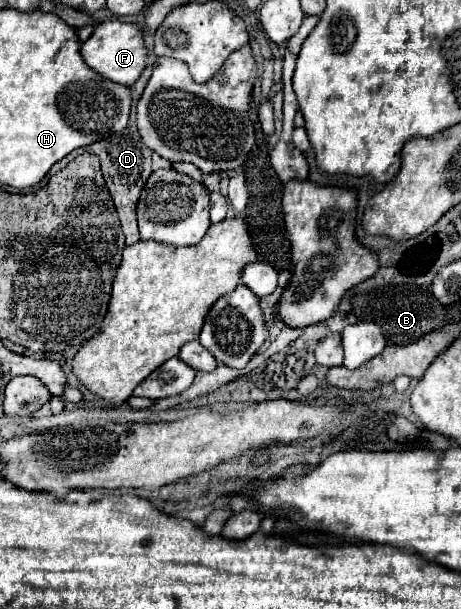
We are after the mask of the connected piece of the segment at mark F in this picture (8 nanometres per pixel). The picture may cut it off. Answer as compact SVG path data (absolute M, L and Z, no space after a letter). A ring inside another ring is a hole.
M120 19L102 21L94 29L94 33L90 35L90 39L82 45L80 53L82 53L82 59L86 61L86 65L90 69L94 69L96 73L100 73L102 77L106 77L110 81L124 83L124 85L136 83L140 79L142 71L148 65L146 63L148 51L146 51L142 29L136 23L126 23L126 21L120 21Z

